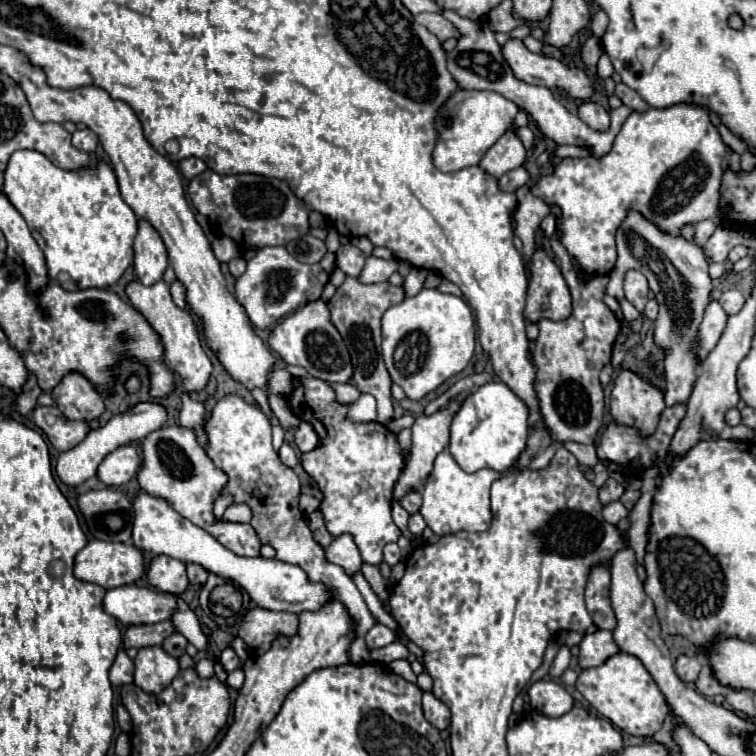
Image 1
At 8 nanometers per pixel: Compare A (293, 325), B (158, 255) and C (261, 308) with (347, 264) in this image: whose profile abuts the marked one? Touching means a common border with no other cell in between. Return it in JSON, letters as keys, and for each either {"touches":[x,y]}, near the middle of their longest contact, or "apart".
{"A":"apart","B":"apart","C":{"touches":[336,258]}}

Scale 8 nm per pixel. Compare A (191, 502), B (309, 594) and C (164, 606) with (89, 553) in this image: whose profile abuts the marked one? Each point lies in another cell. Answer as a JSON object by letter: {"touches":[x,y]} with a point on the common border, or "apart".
{"A":"apart","B":{"touches":[138,548]},"C":{"touches":[121,585]}}

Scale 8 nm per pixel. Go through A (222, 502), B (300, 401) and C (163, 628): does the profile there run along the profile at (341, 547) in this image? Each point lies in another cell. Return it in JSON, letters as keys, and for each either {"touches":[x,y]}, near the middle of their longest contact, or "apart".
{"A":"apart","B":{"touches":[354,541]},"C":"apart"}

